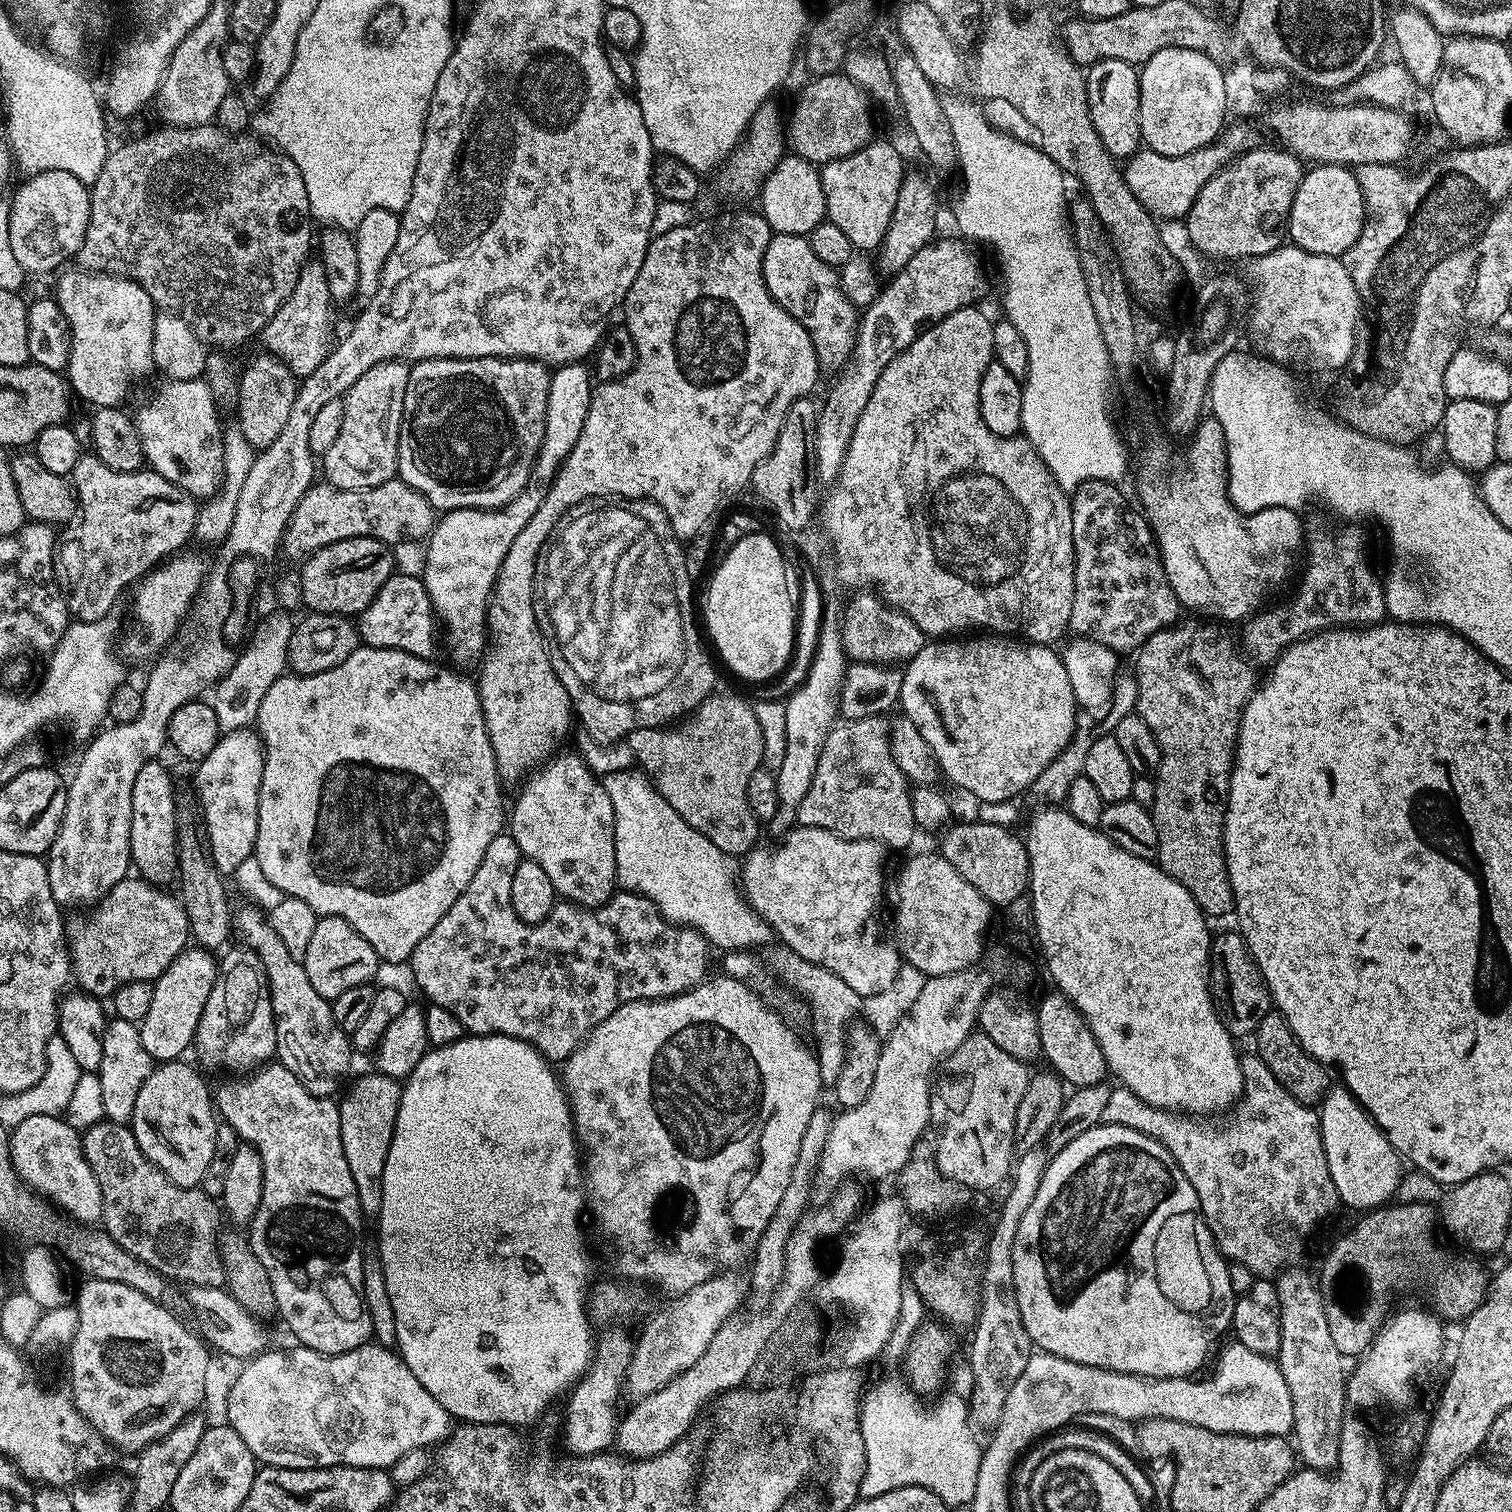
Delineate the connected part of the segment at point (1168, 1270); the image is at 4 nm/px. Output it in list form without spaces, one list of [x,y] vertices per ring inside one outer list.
[[[1103,1122],[1078,1134],[1078,1138],[1071,1140],[1047,1161],[1044,1177],[1030,1208],[1018,1225],[1013,1246],[1014,1290],[1017,1292],[1018,1309],[1026,1334],[1039,1351],[1058,1354],[1058,1358],[1066,1358],[1082,1366],[1098,1366],[1135,1376],[1153,1376],[1159,1380],[1179,1376],[1188,1378],[1199,1373],[1196,1371],[1203,1366],[1208,1351],[1217,1347],[1216,1339],[1231,1329],[1238,1293],[1230,1286],[1228,1265],[1229,1261],[1216,1244],[1212,1229],[1200,1213],[1198,1194],[1194,1186],[1190,1186],[1186,1174],[1182,1174],[1178,1162],[1174,1162],[1174,1158],[1158,1141],[1146,1138],[1146,1134]]]

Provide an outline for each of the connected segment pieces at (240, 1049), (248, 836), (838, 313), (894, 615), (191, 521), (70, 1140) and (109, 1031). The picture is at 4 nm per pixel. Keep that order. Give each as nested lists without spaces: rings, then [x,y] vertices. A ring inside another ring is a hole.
[[[229,947],[223,953],[225,956],[219,957],[216,985],[214,990],[210,990],[210,998],[206,998],[206,1006],[202,1010],[198,1022],[194,1053],[196,1052],[197,1058],[195,1057],[195,1059],[198,1061],[199,1067],[204,1070],[207,1068],[233,1068],[234,1071],[240,1072],[236,1074],[244,1074],[249,1070],[259,1069],[261,1065],[271,1061],[276,1055],[276,1027],[272,1017],[270,994],[264,979],[264,967],[261,966],[258,954],[254,954],[252,948],[239,947]]]
[[[251,727],[221,735],[206,759],[199,761],[196,772],[196,792],[200,795],[198,807],[202,813],[204,831],[208,833],[208,845],[212,851],[212,863],[222,874],[235,874],[239,866],[254,855],[258,838],[258,806],[260,787],[264,773],[264,741]]]
[[[775,233],[764,251],[764,281],[770,290],[770,294],[802,327],[808,331],[814,342],[816,359],[825,369],[839,370],[848,362],[852,354],[852,348],[856,344],[856,330],[858,327],[858,309],[852,304],[840,285],[837,269],[826,266],[818,254],[810,246],[808,236],[798,234]]]
[[[860,590],[853,596],[856,597],[849,602],[848,609],[842,612],[840,626],[844,652],[849,661],[900,666],[924,648],[926,637],[923,630],[905,612],[893,608],[872,590]]]
[[[94,454],[81,455],[70,477],[78,497],[78,523],[71,529],[72,537],[61,543],[56,550],[56,581],[68,601],[69,613],[79,623],[89,624],[113,615],[112,607],[124,591],[144,579],[161,562],[177,555],[189,539],[193,539],[198,513],[197,497],[174,486],[157,472],[119,472],[110,470]]]
[[[38,1114],[15,1125],[10,1137],[13,1165],[29,1189],[47,1198],[80,1226],[96,1226],[103,1221],[102,1186],[98,1186],[98,1178],[94,1178],[94,1170],[84,1157],[81,1133],[66,1119]]]
[[[109,1019],[102,1038],[102,1066],[98,1073],[102,1086],[103,1119],[113,1120],[115,1124],[128,1124],[131,1121],[138,1090],[142,1090],[142,1082],[150,1078],[153,1067],[152,1056],[146,1054],[146,1046],[142,1046],[139,1027],[129,1020]]]

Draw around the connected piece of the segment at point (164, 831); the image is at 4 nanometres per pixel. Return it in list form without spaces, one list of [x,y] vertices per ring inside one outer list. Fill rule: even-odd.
[[[159,759],[146,762],[142,770],[138,770],[138,778],[134,781],[134,794],[130,794],[130,854],[132,864],[141,877],[149,884],[157,886],[168,886],[168,883],[175,881],[178,876],[178,857],[176,854],[176,806],[178,795],[176,788],[172,785],[172,776],[168,768],[160,764]]]

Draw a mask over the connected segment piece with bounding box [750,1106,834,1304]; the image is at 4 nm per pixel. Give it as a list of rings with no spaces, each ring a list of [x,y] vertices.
[[[824,1106],[817,1107],[816,1112],[810,1114],[810,1126],[806,1126],[806,1134],[802,1134],[802,1146],[798,1150],[798,1162],[794,1166],[790,1186],[786,1186],[786,1194],[782,1194],[782,1202],[778,1202],[778,1210],[770,1218],[770,1226],[766,1226],[754,1253],[756,1273],[751,1273],[750,1276],[750,1294],[755,1296],[756,1304],[764,1304],[764,1300],[768,1300],[768,1292],[772,1292],[772,1284],[776,1284],[776,1272],[786,1266],[784,1252],[786,1253],[788,1248],[788,1240],[809,1211],[808,1198],[812,1194],[812,1176],[814,1180],[820,1154],[826,1146],[826,1138],[830,1136],[833,1117],[833,1113],[828,1113]]]

